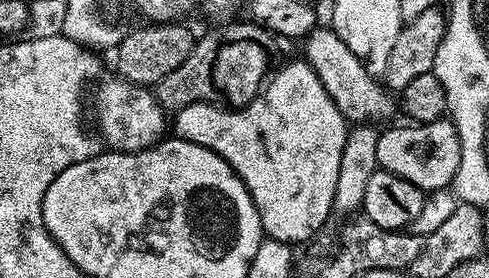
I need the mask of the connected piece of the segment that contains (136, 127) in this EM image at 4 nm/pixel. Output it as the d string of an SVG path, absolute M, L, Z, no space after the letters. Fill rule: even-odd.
M122 76L109 78L97 90L97 130L108 149L123 154L134 154L156 146L166 137L166 107L158 101L150 87L129 82Z

